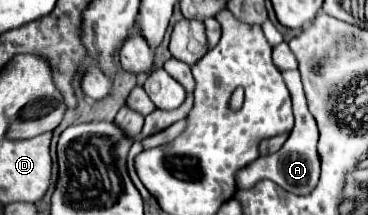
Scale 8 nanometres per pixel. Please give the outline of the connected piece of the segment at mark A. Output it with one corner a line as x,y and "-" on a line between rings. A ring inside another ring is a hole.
266,21
262,25
264,29
264,35
268,39
268,43
274,47
274,53
272,53
272,59
276,61
276,67
282,69
282,77
284,77
284,83
290,92
292,107
294,107
294,117
296,117
296,123
290,131
290,137
286,139
286,143
282,145
280,151
272,153
272,155
266,155
266,157
258,157
254,163
250,163
248,167
244,167
240,173
236,173
236,181
260,181
260,179
270,179
274,183
278,183
280,187
284,187
286,191
290,193
296,193
296,195
306,195
310,193
316,183
318,183
318,175
320,175
320,161
318,161
318,153
316,153
316,141
318,141
318,127
316,127
316,121
314,117
310,115
308,111
308,105
302,85
302,79
300,71
296,69
298,67
298,61
294,57
294,53
290,51
288,43
282,43
282,35
280,31
270,23

